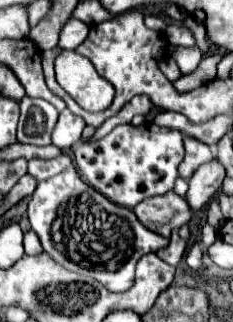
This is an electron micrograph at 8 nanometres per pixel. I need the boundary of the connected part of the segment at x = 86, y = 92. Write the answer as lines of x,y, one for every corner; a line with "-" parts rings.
65,50
57,56
55,74
59,86
87,112
103,112
111,106
115,90
97,74
95,66
77,52

